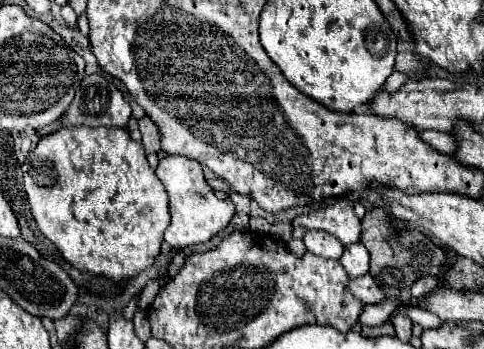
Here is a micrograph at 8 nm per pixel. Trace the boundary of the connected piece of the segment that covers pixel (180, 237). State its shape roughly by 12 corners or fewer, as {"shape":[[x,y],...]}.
{"shape":[[186,156],[162,158],[172,248],[204,244],[230,224],[220,200]]}

